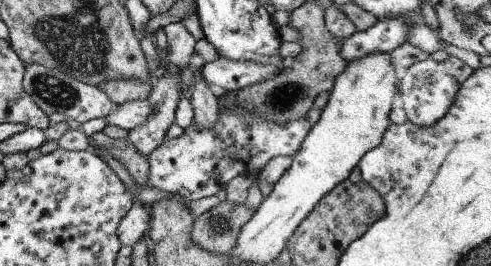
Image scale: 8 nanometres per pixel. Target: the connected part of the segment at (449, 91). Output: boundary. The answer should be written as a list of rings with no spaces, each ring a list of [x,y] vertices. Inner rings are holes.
[[[451,56],[442,62],[431,58],[415,60],[411,66],[406,67],[403,78],[397,80],[397,93],[400,94],[406,120],[420,127],[431,126],[447,112],[461,83],[472,71],[467,64]]]

